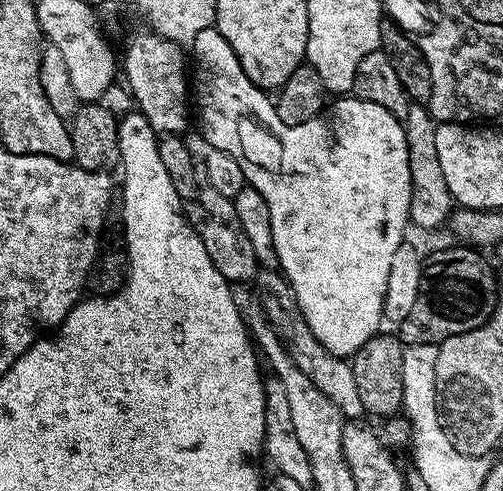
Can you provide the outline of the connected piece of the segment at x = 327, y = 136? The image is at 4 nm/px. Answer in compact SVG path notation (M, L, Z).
M216 27L201 29L197 37L189 45L189 67L193 72L193 111L199 114L199 131L208 144L208 148L229 153L237 165L241 165L244 180L261 197L265 197L265 205L269 209L269 221L273 221L273 245L279 258L278 270L284 279L290 283L297 305L309 321L309 329L313 329L313 337L329 349L329 353L344 357L354 356L356 351L365 345L380 330L379 323L384 322L383 298L385 285L389 281L389 265L393 262L393 253L405 242L406 231L409 231L409 205L411 204L411 178L409 177L409 145L405 141L403 123L389 113L389 109L381 109L381 105L373 105L373 101L361 101L354 97L339 97L335 104L324 106L317 117L305 121L301 125L285 125L281 117L277 117L272 96L262 87L253 85L249 77L241 69L241 61L237 61L237 53L221 37Z

